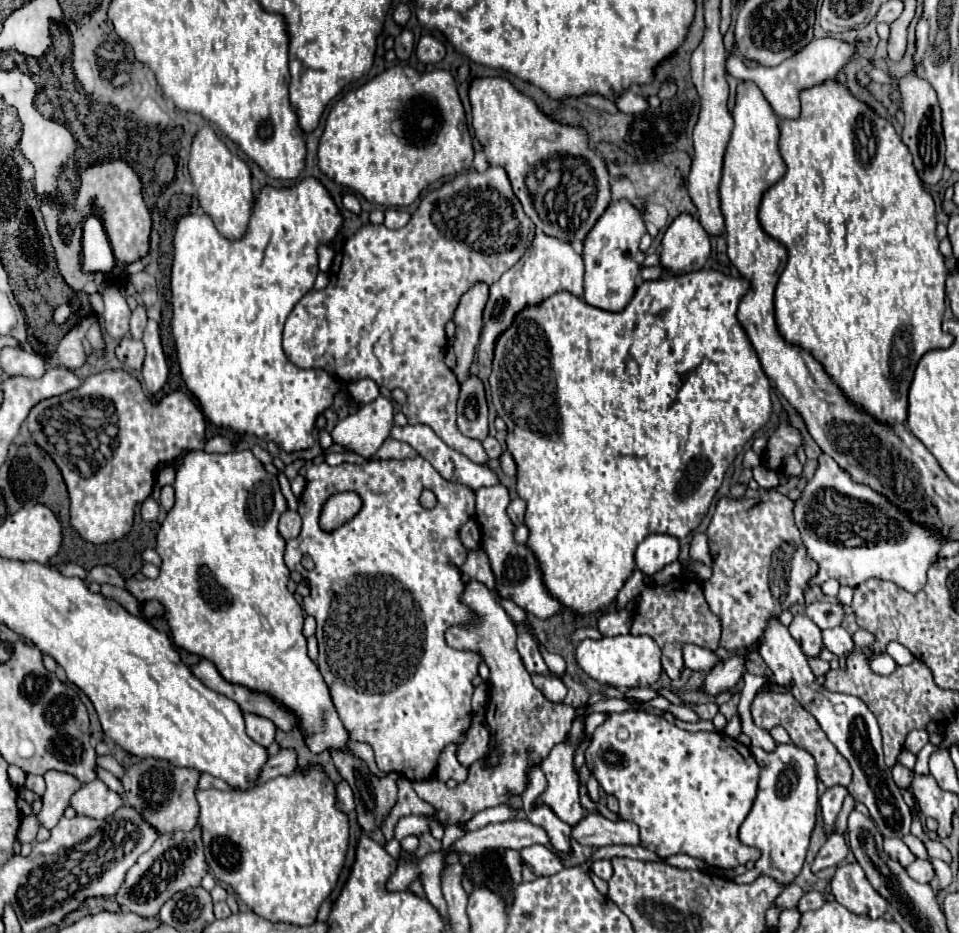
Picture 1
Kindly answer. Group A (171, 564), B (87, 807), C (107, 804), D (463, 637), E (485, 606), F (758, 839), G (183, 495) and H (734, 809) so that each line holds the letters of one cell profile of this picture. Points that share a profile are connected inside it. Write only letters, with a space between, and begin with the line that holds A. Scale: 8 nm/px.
A G
B C
D E
F
H

